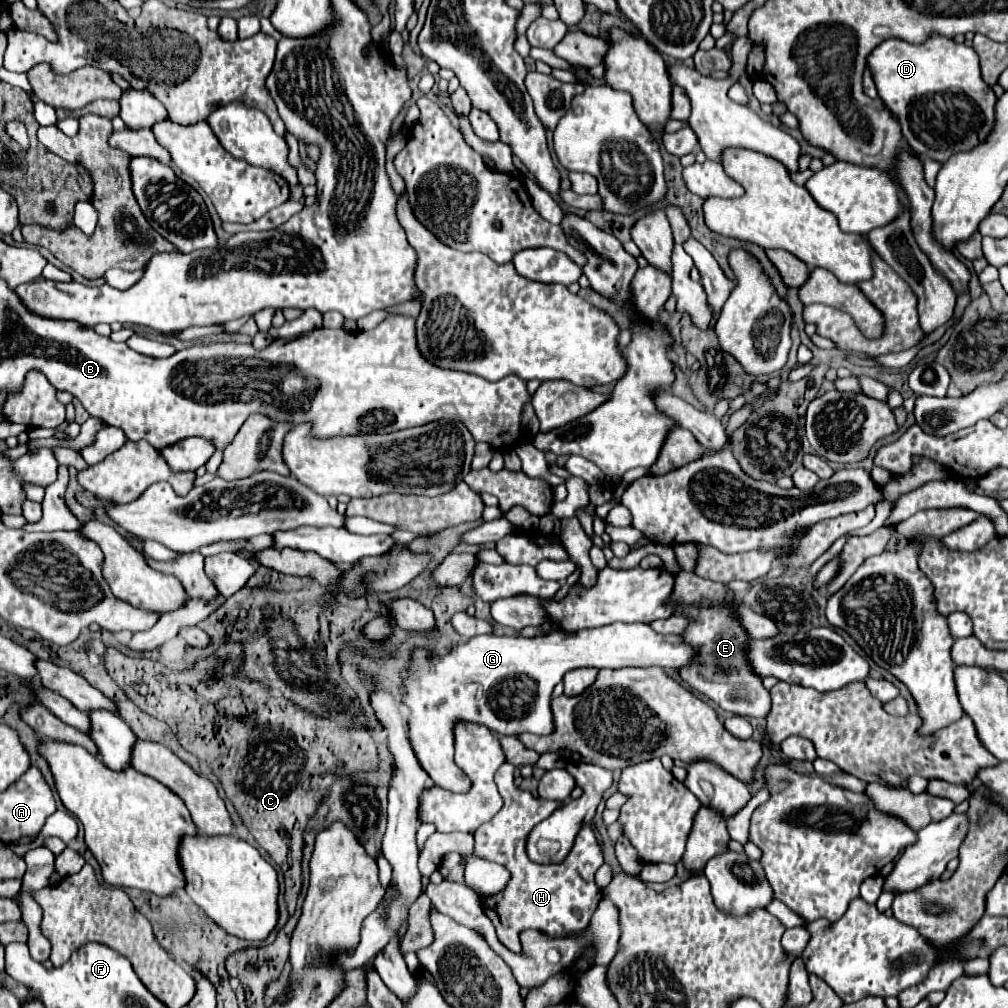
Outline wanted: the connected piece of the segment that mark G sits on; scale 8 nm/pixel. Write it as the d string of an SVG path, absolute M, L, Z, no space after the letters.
M614 622L602 628L566 632L556 630L546 636L474 636L466 644L452 648L440 660L428 658L426 650L416 650L410 674L404 682L404 704L412 714L408 736L422 768L436 786L466 794L470 778L454 762L452 726L458 720L478 722L496 734L518 736L522 732L550 734L554 730L550 698L558 682L572 668L626 668L662 666L680 668L690 664L694 648L680 636L656 634L648 624Z

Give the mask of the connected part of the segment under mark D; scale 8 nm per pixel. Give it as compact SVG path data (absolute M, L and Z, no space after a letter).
M930 36L924 44L908 44L898 38L890 38L880 42L868 56L868 64L874 70L874 82L878 86L878 96L884 106L894 112L902 128L902 136L906 144L922 158L932 158L936 162L946 162L956 152L972 150L976 144L986 142L988 134L994 130L996 114L996 94L980 76L978 54L964 46L956 44L944 36Z

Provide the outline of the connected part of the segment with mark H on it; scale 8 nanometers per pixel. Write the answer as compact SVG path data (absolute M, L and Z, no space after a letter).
M502 764L496 774L496 784L498 790L504 798L504 808L488 822L482 824L482 828L476 830L476 854L498 862L506 866L512 874L508 886L492 896L492 902L496 902L496 932L498 938L504 946L508 946L514 952L520 952L520 932L534 928L542 930L554 938L564 938L564 936L578 936L590 926L590 918L602 898L600 888L594 882L596 870L604 864L602 860L602 850L598 846L598 840L592 832L590 826L584 826L580 834L576 836L572 852L566 856L564 862L560 864L534 864L528 860L524 846L526 846L526 836L528 832L546 816L550 816L560 802L552 800L542 800L532 796L530 792L524 792L514 786L514 764Z

